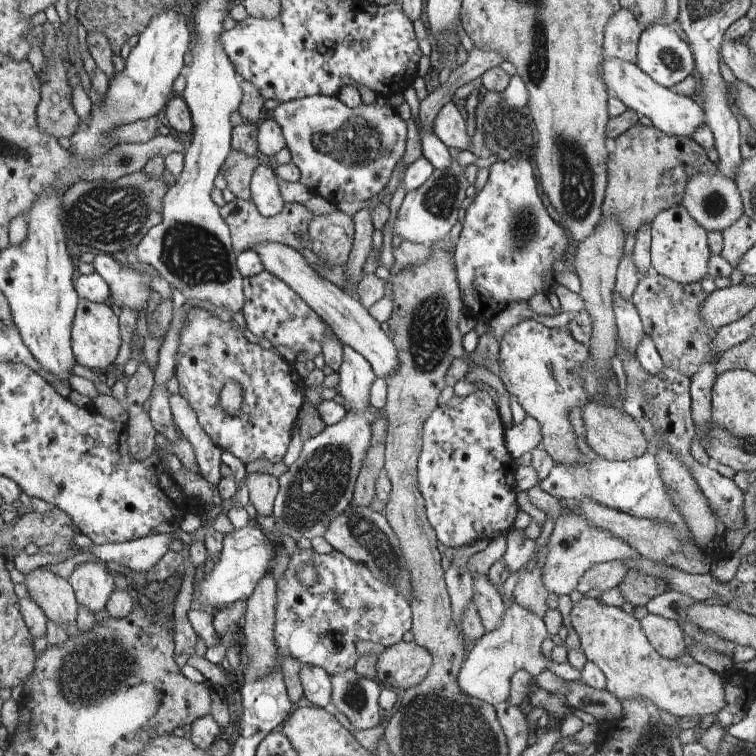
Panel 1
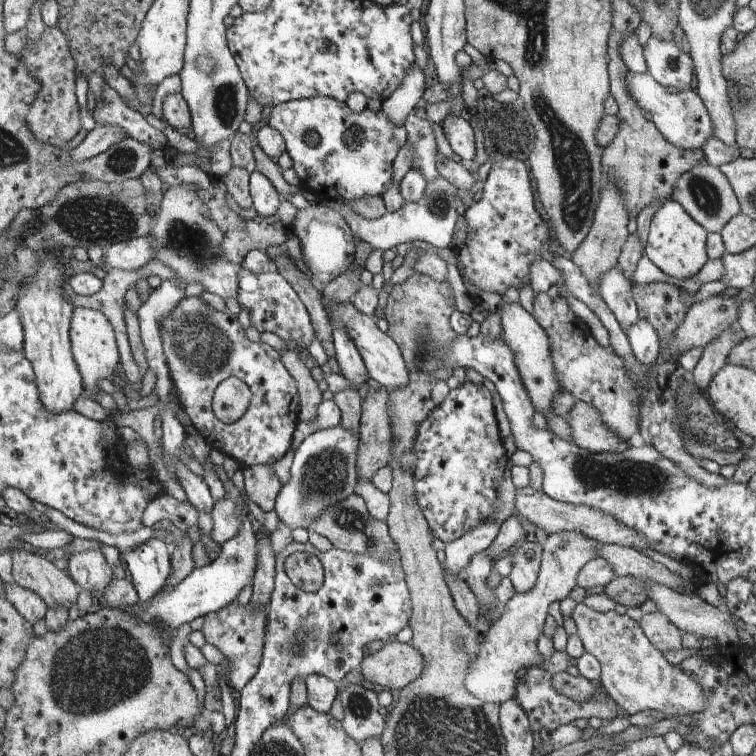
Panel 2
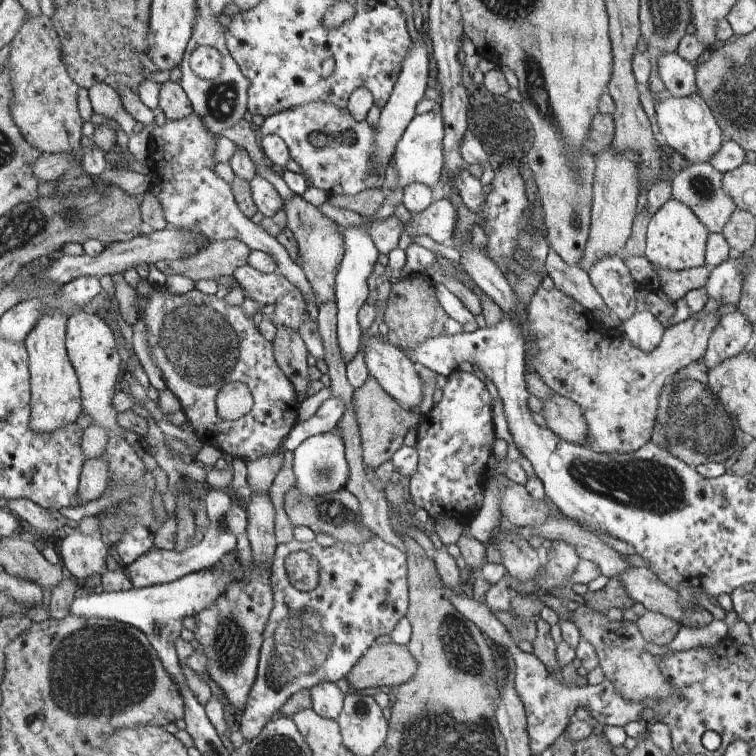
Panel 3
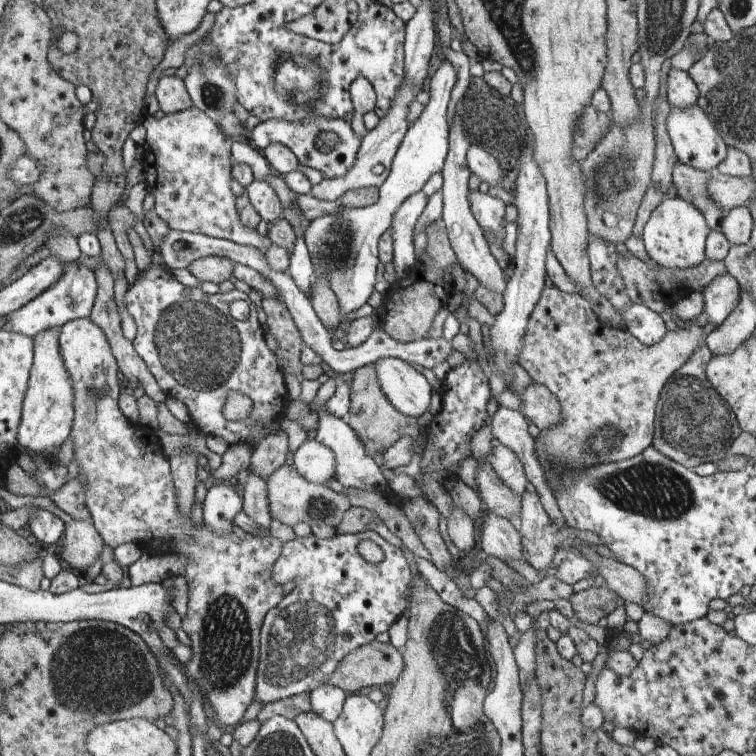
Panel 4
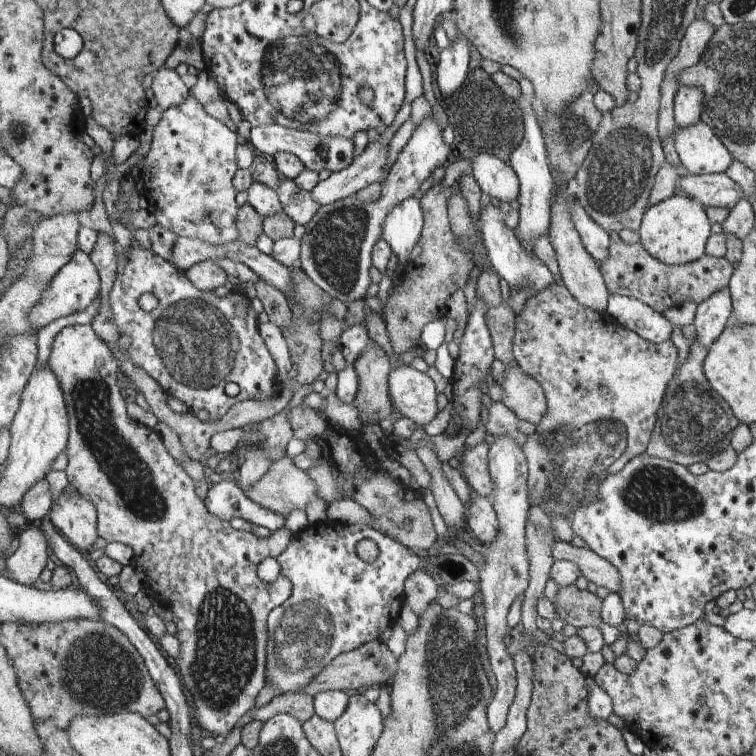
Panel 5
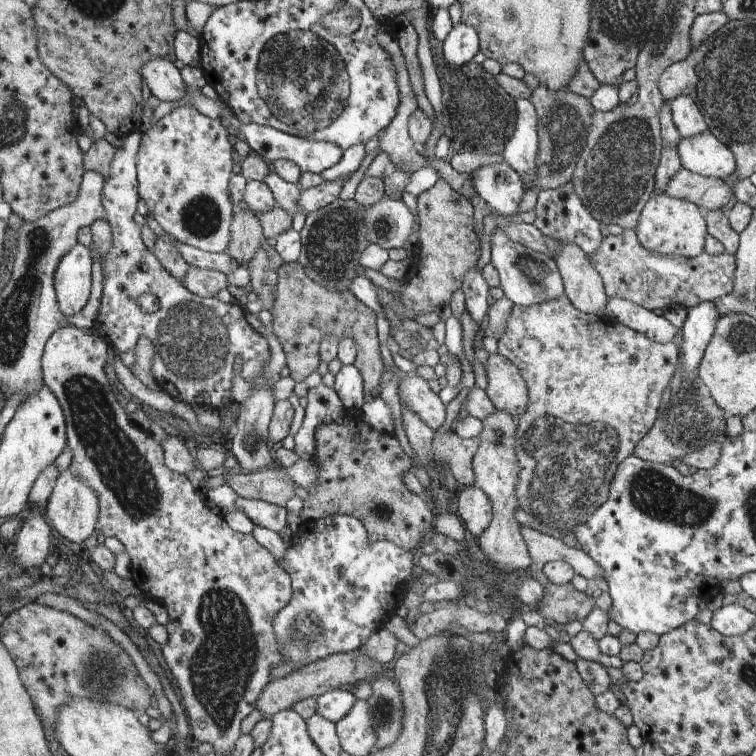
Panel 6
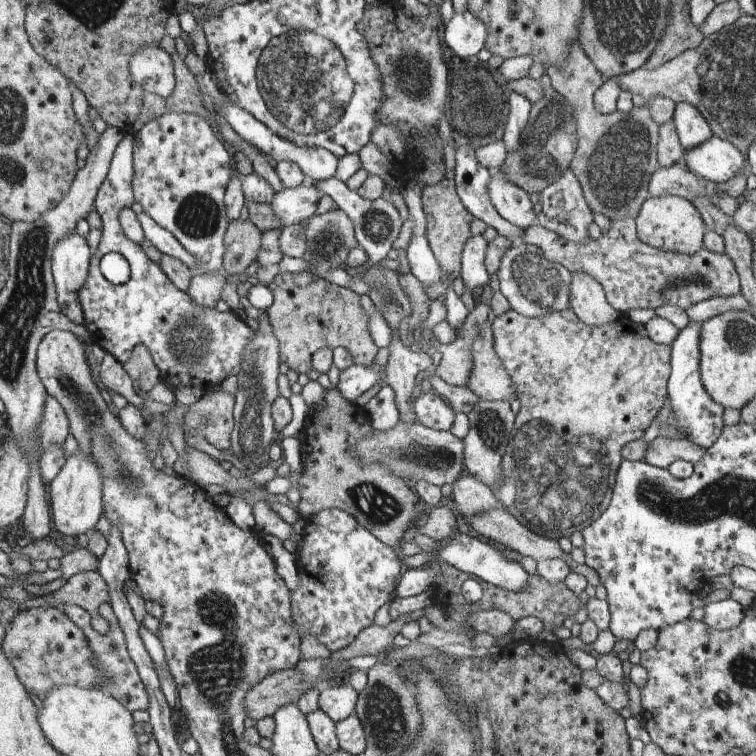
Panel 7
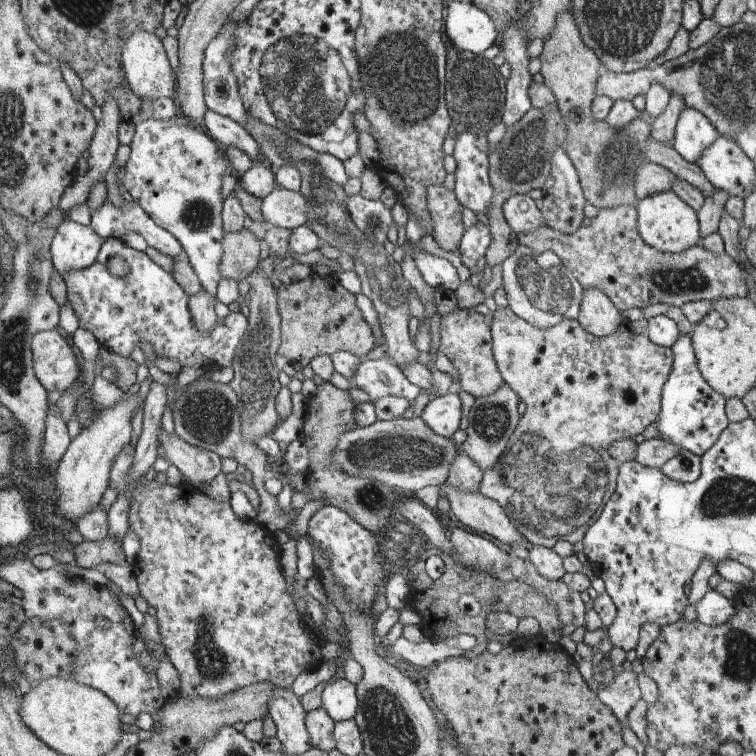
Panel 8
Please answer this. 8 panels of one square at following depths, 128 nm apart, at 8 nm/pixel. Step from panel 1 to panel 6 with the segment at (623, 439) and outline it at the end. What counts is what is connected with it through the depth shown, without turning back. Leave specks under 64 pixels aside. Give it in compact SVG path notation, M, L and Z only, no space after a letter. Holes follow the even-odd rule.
M490 354L485 365L488 387L485 392L498 411L522 415L527 410L527 384L519 368L503 355Z

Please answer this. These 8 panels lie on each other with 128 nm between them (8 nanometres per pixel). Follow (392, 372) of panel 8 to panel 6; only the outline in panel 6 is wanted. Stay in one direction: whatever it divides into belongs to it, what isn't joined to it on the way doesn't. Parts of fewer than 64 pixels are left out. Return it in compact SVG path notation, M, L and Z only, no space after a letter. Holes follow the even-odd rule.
M343 365L336 374L333 390L338 394L342 407L358 413L365 404L365 385L358 368L353 365Z

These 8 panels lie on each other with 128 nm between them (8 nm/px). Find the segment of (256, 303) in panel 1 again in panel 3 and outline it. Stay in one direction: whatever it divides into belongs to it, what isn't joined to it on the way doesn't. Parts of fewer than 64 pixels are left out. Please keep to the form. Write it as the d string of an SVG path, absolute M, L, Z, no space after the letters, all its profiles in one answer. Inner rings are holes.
M248 263L240 266L235 272L233 277L240 287L243 289L245 298L256 300L262 308L261 314L276 326L288 327L294 331L298 331L302 322L308 317L305 298L299 288L296 287L290 280L286 279L283 275L277 273L264 273L258 271Z

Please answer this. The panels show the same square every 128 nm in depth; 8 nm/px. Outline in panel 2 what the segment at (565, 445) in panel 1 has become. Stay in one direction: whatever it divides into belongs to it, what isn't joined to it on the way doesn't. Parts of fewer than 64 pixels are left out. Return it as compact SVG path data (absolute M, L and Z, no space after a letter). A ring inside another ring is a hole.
M503 303L499 305L499 313L503 325L503 340L515 355L516 367L518 368L522 383L530 396L532 405L536 412L552 409L554 394L561 391L556 378L551 360L551 347L547 340L546 332L535 322L535 319L528 313L521 304Z

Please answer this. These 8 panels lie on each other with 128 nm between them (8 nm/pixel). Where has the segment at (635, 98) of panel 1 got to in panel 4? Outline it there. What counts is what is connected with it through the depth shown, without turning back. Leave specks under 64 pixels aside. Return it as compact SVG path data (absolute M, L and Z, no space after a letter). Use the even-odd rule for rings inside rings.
M700 104L683 110L671 108L671 114L667 119L667 130L676 157L679 162L687 166L714 173L726 159L728 150L726 140L720 136L718 128L711 122L710 116L701 110Z

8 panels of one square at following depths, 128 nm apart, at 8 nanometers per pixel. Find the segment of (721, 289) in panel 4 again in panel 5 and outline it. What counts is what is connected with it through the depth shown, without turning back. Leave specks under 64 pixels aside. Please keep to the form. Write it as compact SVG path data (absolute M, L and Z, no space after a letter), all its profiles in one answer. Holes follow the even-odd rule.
M728 287L724 291L708 298L708 301L703 301L697 306L697 312L693 321L693 325L696 327L695 342L704 349L709 350L712 344L720 337L720 334L726 329L727 324L731 322L732 313L733 307Z

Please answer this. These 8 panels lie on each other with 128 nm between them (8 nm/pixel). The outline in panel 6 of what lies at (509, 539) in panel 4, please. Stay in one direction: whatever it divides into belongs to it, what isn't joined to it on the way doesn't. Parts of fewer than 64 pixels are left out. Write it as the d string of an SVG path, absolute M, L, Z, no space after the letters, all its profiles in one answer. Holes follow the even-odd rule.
M478 486L458 488L454 504L453 510L474 536L480 537L492 523L492 502Z

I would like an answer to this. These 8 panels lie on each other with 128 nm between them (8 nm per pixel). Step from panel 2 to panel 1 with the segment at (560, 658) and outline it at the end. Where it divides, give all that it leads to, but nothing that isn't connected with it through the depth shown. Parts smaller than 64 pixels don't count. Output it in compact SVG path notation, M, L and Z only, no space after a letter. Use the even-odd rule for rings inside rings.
M559 500L562 504L562 512L556 518L552 534L547 540L548 554L546 554L546 564L541 573L542 584L548 592L560 594L570 594L577 588L578 581L596 564L602 564L614 559L634 560L640 556L640 552L626 542L612 536L608 530L602 530L594 524L590 524L584 514L580 512L580 501ZM511 601L511 605L508 604L506 608L500 626L492 632L485 631L484 636L476 642L474 648L468 651L458 678L460 690L465 695L476 698L480 702L486 702L493 707L507 702L512 676L517 670L527 670L535 678L543 673L548 666L548 660L546 660L546 656L543 655L540 648L542 642L550 636L544 619L536 616L532 610L526 610L516 601Z

